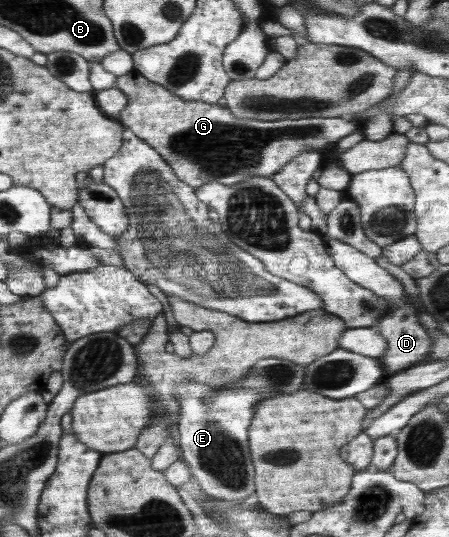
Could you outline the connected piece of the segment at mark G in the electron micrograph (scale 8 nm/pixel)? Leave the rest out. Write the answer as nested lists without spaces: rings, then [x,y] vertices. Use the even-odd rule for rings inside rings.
[[[138,72],[117,76],[115,87],[127,99],[126,107],[119,112],[118,122],[156,150],[176,177],[194,190],[213,180],[234,185],[253,176],[272,178],[301,152],[321,152],[362,129],[362,123],[350,117],[274,121],[238,119],[219,105],[183,102]]]

